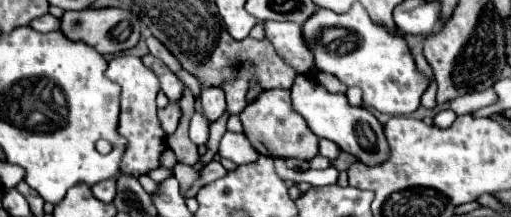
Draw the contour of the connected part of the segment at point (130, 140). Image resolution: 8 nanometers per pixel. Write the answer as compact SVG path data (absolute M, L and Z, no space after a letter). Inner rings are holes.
M117 55L109 61L107 77L121 87L121 117L117 133L127 139L127 147L121 157L121 173L139 179L141 175L149 175L149 171L161 167L161 153L167 145L167 135L161 127L161 121L157 117L157 105L155 97L159 93L159 79L153 75L151 69L143 65L139 57L133 55Z

